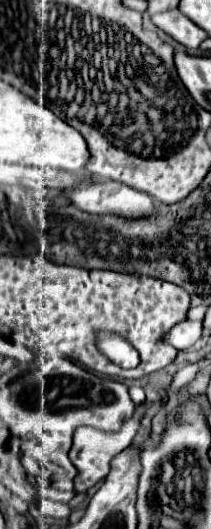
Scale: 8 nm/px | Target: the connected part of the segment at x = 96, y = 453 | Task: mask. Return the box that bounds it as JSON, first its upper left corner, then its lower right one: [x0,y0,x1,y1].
[70,404,146,493]

